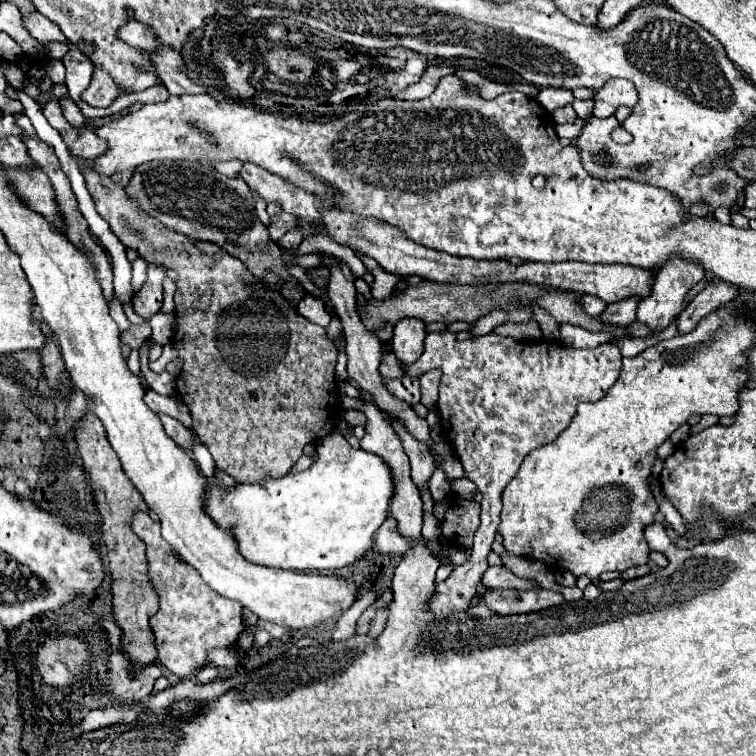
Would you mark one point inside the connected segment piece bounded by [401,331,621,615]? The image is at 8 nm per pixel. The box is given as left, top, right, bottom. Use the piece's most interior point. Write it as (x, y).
(499, 398)

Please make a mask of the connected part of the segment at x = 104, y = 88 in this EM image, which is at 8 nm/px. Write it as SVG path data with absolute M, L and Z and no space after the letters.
M95 67L93 75L91 75L91 83L89 87L81 93L81 99L93 107L109 107L119 95L123 95L125 91L115 85L115 81L111 79L111 75L107 75L107 71Z

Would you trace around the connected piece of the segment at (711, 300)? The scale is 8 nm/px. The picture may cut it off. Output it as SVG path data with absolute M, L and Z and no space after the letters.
M713 279L679 315L679 333L689 333L695 329L695 325L711 311L719 309L721 305L733 301L739 295L739 287L723 283L721 279Z

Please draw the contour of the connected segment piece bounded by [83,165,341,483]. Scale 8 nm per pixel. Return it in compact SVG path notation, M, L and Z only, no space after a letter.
M83 165L83 175L87 181L87 189L95 201L97 213L111 225L111 231L119 237L119 241L129 247L135 249L141 257L145 257L149 263L161 263L163 267L171 267L177 273L177 293L175 293L175 315L177 315L177 327L175 327L175 335L171 339L171 345L177 349L179 357L183 359L183 371L177 377L177 393L183 399L183 403L189 407L189 413L193 417L193 425L191 429L197 433L197 437L201 439L201 443L209 449L209 453L215 459L215 465L225 471L227 475L231 475L235 481L239 483L259 483L267 477L267 473L271 477L281 477L285 475L295 461L303 455L303 447L309 443L317 443L323 437L327 437L329 433L333 433L339 425L341 419L341 395L337 391L337 379L335 379L335 366L337 363L338 351L333 341L327 339L327 333L323 327L307 321L305 317L301 317L293 305L289 305L289 301L283 299L281 293L271 291L271 289L263 289L259 285L253 285L247 277L251 277L251 273L247 271L247 267L235 259L233 255L229 255L227 251L223 251L221 247L213 245L213 243L205 243L205 241L195 241L189 239L181 233L175 231L167 231L167 227L163 227L157 219L153 219L151 215L147 215L145 211L141 211L137 207L137 203L123 191L123 185L115 185L109 177L103 177L99 173L93 171L93 165Z

